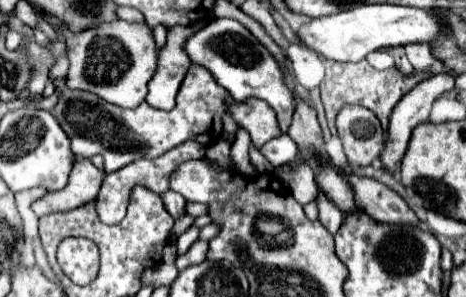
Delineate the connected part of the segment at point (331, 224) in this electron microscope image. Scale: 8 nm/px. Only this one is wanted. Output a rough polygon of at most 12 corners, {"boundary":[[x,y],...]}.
{"boundary":[[318,191],[320,223],[336,233],[344,213]]}

